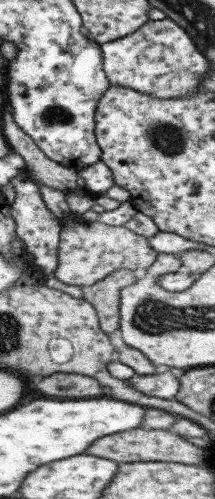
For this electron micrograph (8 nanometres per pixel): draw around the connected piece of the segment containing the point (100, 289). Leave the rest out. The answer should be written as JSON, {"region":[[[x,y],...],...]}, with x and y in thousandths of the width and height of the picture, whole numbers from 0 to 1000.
{"region":[[[540,539],[419,571],[363,571],[381,599],[437,617],[460,663],[474,667],[516,673],[544,659],[558,581],[623,561],[614,543]]]}

